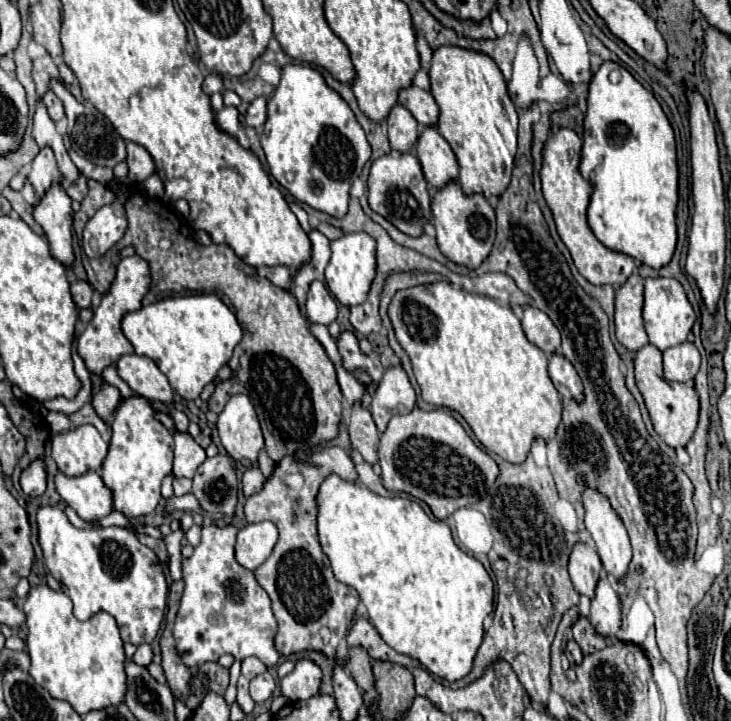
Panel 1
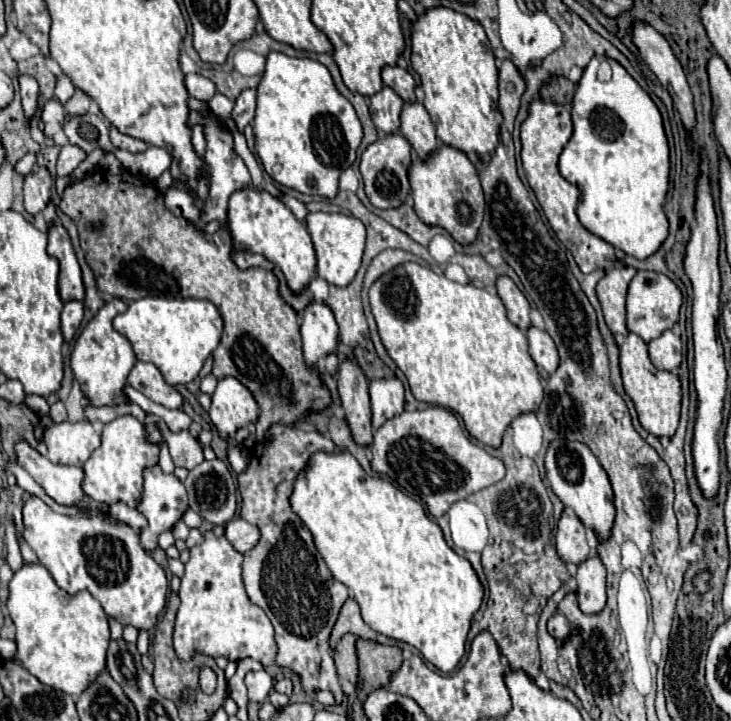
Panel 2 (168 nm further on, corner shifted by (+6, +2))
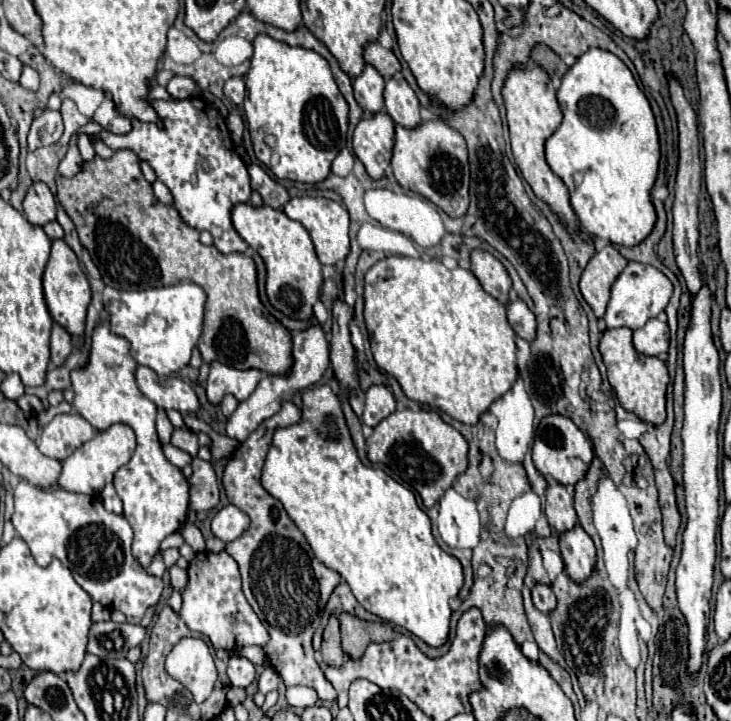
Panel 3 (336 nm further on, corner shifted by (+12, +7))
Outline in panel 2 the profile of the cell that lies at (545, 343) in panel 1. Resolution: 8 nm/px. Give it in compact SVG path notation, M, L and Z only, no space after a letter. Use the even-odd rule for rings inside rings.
M502 276L498 278L498 296L502 298L506 312L508 312L508 320L512 324L516 324L520 330L528 330L532 326L530 322L530 304L526 300L526 296L516 288L516 284L508 278Z

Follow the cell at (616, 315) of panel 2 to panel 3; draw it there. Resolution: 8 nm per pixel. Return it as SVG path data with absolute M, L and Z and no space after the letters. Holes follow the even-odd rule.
M606 245L594 253L592 261L588 261L584 273L580 275L580 293L598 319L604 317L610 299L610 287L626 263L628 261L612 245Z

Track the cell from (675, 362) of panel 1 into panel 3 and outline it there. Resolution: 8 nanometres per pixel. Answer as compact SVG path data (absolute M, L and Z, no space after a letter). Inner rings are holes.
M650 319L644 327L634 331L634 347L644 355L666 357L668 353L668 323L660 319Z

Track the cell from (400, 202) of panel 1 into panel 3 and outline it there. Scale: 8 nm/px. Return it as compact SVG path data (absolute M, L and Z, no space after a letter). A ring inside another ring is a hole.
M378 111L372 115L366 115L358 121L354 135L354 153L364 163L368 175L372 179L380 179L392 157L392 145L394 145L394 121L388 117L386 111Z

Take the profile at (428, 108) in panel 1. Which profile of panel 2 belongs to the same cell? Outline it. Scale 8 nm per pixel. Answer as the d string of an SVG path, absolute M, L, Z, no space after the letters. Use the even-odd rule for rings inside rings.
M386 66L382 70L382 80L386 86L390 86L404 102L416 102L416 82L410 72L406 72L400 66Z

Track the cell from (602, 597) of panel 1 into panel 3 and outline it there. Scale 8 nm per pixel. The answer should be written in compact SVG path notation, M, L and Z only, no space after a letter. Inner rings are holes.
M576 523L570 531L560 533L560 553L566 573L576 583L590 577L596 563L596 547L580 523Z

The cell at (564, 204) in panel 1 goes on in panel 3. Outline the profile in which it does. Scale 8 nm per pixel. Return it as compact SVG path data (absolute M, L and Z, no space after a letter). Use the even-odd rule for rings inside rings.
M528 59L520 67L514 67L508 71L504 85L502 85L502 97L504 97L504 105L506 105L512 155L514 155L518 169L522 171L524 179L530 183L534 193L552 207L552 211L566 225L566 229L572 233L578 231L578 221L576 221L576 215L570 207L568 189L552 173L552 169L548 167L546 157L544 157L544 143L556 131L556 127L562 121L562 111L560 111L560 105L556 101L556 89L552 85L548 73L544 71L542 65Z

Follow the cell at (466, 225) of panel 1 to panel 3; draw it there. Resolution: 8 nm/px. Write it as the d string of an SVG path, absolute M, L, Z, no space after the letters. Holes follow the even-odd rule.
M442 119L422 121L412 129L396 125L390 165L396 181L402 187L424 195L450 217L462 217L468 211L470 169L464 137L460 137L460 133L456 133L456 129Z

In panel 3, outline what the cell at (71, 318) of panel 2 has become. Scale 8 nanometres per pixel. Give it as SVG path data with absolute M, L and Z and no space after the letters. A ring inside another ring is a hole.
M54 325L50 339L50 361L54 365L64 365L70 351L72 351L72 337L60 325Z

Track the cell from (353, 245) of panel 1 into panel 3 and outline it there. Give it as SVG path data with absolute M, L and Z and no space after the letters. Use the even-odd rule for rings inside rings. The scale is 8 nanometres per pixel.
M292 197L282 207L282 211L288 219L300 221L304 229L310 233L322 265L336 265L340 259L344 259L350 253L350 239L348 239L350 221L348 221L348 211L344 209L344 205L326 197Z

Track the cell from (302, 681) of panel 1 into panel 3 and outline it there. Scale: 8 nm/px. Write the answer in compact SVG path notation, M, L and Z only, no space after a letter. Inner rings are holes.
M264 667L264 671L258 675L258 691L262 693L268 693L268 691L274 691L278 687L278 673L272 669L272 667Z

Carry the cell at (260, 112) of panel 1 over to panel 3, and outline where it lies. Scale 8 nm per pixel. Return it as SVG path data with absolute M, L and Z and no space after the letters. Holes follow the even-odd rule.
M230 77L226 83L224 83L224 95L234 103L234 105L242 105L244 101L244 95L246 95L246 85L244 85L244 79L242 77Z

